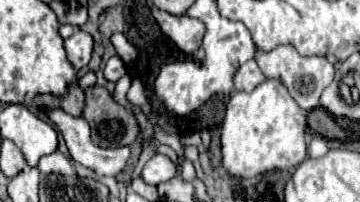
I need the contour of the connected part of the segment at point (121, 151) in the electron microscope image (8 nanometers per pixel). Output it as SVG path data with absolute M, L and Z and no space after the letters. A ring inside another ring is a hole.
M46 108L44 112L60 128L66 146L70 150L70 156L78 164L94 170L100 176L116 176L124 170L130 158L128 146L120 146L120 148L94 146L90 140L88 122L82 116L70 116L60 108Z

